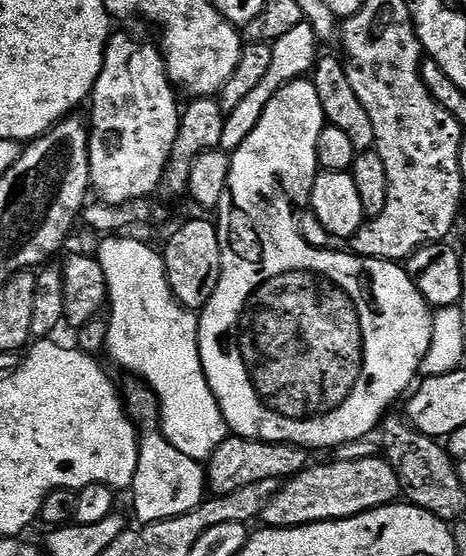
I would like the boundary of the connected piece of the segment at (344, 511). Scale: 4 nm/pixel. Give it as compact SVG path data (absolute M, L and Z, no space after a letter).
M373 455L357 462L332 459L330 463L312 463L305 471L282 481L277 494L265 506L262 523L269 528L296 528L326 520L344 520L400 499L398 476L386 459Z

